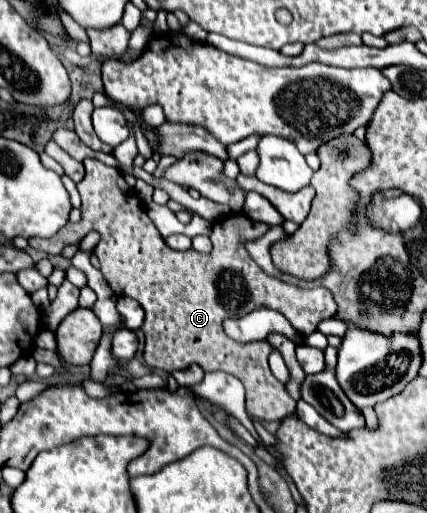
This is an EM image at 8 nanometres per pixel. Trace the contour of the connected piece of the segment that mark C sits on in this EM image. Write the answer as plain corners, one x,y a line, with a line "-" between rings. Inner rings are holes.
85,159
83,165
87,171
85,179
79,183
79,195
83,201
83,205
81,205
83,219
79,223
67,223
61,231
57,231
57,235
53,235
49,239
31,237
29,245
35,249
41,249
45,253
51,253
51,255
61,255
63,247
79,243
79,233
83,237
89,231
97,231
101,235
101,241
95,245
93,251
97,253
97,257
101,261
101,273
105,275
105,279
113,287
113,291
117,291
117,295
133,297
145,309
145,323
143,323
145,351
143,351
143,355
145,355
145,363
149,367
173,373
177,369
185,369
191,363
197,363
203,367
203,371
231,373
245,385
247,413
253,419
281,421
287,415
291,415
295,411
295,401
287,395
285,387
275,379
270,371
268,359
273,346
268,341
251,342
248,343
248,350
243,350
243,344
231,342
231,337
221,335
221,321
225,317
245,315
251,311
251,307
253,309
267,307
267,309
283,313
297,333
309,335
315,331
319,321
329,319
333,315
333,311
337,309
333,293
327,289
309,289
309,291
299,289
299,291
295,291
295,287
263,273
261,267
251,257
237,255
235,247
241,247
241,240
245,244
248,240
256,239
265,234
270,227
265,223
257,222
257,225
250,225
250,230
241,230
241,215
229,215
223,221
212,225
209,236
212,242
212,251
209,255
203,255
195,249
187,249
187,251
167,249
165,239
161,237
161,233
157,231
153,221
147,217
139,197
125,183
121,171
117,167
109,167
109,165
101,163
97,159

